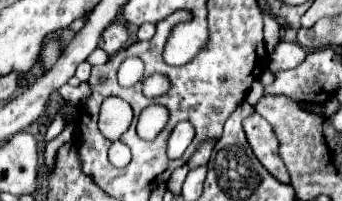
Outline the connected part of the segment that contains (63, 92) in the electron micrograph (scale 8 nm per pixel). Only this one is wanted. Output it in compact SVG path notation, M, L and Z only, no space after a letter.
M82 83L80 87L70 87L70 85L60 87L60 97L62 99L68 99L72 105L82 105L88 95L90 95L88 83Z

